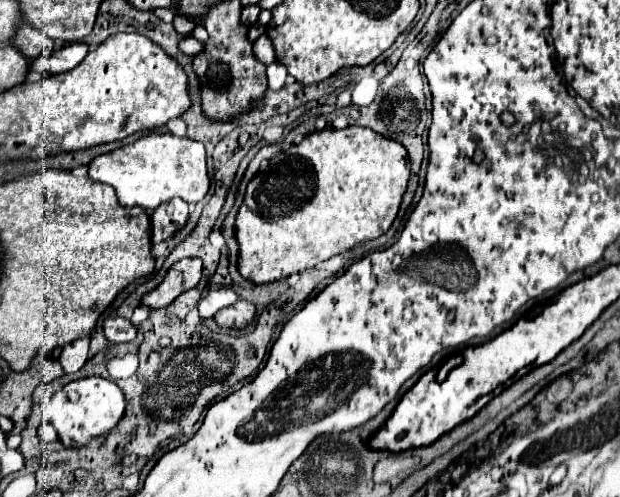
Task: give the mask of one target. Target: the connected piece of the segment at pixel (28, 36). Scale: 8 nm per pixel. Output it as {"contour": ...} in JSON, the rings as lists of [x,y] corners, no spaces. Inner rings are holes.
{"contour":[[[22,25],[18,27],[18,49],[24,51],[24,55],[50,55],[54,51],[54,43],[44,31],[32,27],[32,25]]]}

